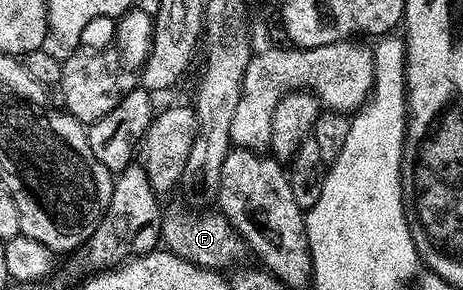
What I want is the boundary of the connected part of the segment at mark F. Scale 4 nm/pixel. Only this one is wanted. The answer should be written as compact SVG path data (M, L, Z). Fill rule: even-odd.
M184 205L167 206L160 223L162 245L167 252L186 259L203 269L231 270L246 254L246 246L239 233L232 228L223 213L195 213Z

